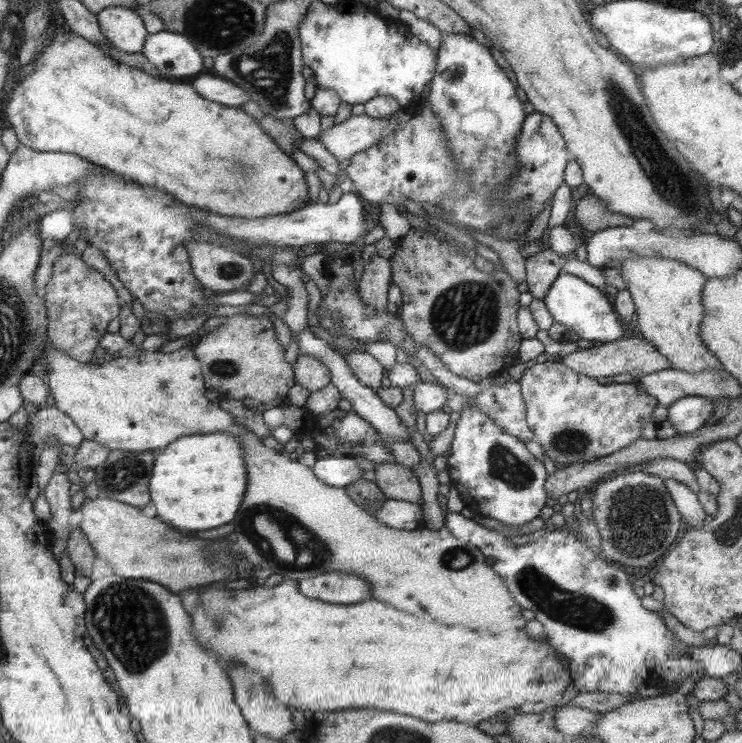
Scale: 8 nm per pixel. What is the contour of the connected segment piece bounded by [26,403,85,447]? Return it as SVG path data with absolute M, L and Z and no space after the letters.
M44 404L34 413L28 413L26 430L34 436L39 443L53 436L57 442L78 446L85 440L81 431L74 425L72 418L60 412L54 405Z

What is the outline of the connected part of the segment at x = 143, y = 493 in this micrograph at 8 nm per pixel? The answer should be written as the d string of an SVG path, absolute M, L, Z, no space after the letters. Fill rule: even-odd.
M113 450L106 460L95 469L95 482L99 486L100 496L119 500L130 506L144 508L151 500L149 480L153 474L154 456L152 450L132 452L129 450Z

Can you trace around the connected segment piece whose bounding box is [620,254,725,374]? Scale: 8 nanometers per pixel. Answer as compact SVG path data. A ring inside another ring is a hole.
M637 256L622 261L622 278L632 295L638 314L635 334L648 339L657 350L672 362L671 368L688 374L705 370L725 372L720 359L706 346L701 337L701 324L705 316L702 302L706 282L705 274L689 263L663 256Z

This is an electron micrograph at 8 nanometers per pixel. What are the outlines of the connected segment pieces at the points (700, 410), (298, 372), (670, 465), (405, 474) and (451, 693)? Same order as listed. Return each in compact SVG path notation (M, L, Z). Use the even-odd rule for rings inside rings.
M683 396L668 407L668 423L683 435L700 430L713 415L716 404L711 399Z
M298 353L294 365L295 384L304 386L310 392L323 389L331 381L329 368L316 357L306 353Z
M653 458L643 462L643 464L646 465L643 470L645 473L658 475L663 479L677 480L696 494L701 490L695 470L688 466L685 461L674 458Z
M398 462L376 464L371 478L382 489L388 499L419 502L421 484L412 469Z
M286 580L276 585L274 590L266 590L266 588L256 588L256 590L244 590L244 592L234 592L234 596L228 596L228 605L226 605L226 614L224 614L224 634L218 634L212 624L208 622L204 608L198 606L194 610L194 634L196 640L212 650L218 658L220 654L228 654L228 658L248 666L250 670L258 672L264 680L268 680L268 684L274 686L277 698L284 696L284 700L288 702L288 706L292 710L346 710L346 708L382 708L382 710L394 710L398 714L410 714L414 718L422 718L426 722L436 723L440 721L456 721L468 723L469 725L477 725L483 720L493 720L501 712L510 711L511 708L519 708L527 703L539 703L554 699L560 701L563 698L564 692L569 684L573 682L573 677L569 675L567 670L564 670L559 654L550 646L548 642L536 642L532 640L523 629L512 629L504 634L490 634L485 630L470 630L470 627L462 626L462 624L454 624L454 626L440 626L434 622L422 622L422 618L415 617L413 614L402 611L394 606L386 606L382 602L370 598L366 602L356 603L356 606L332 606L320 600L310 600L306 596L302 596L300 587L297 582Z

